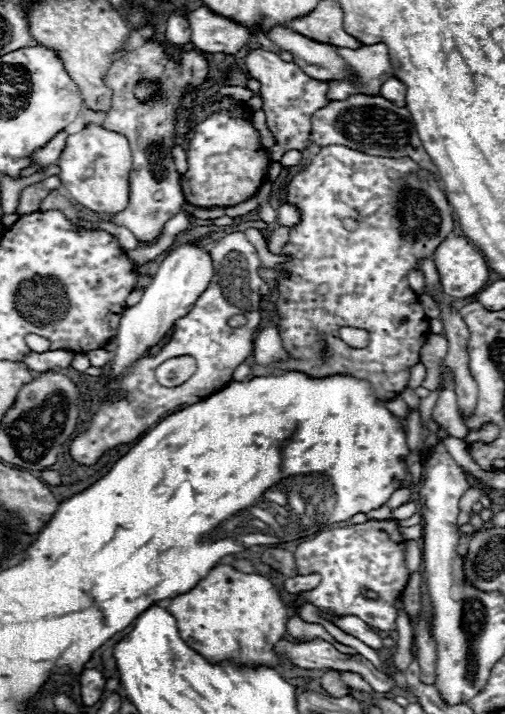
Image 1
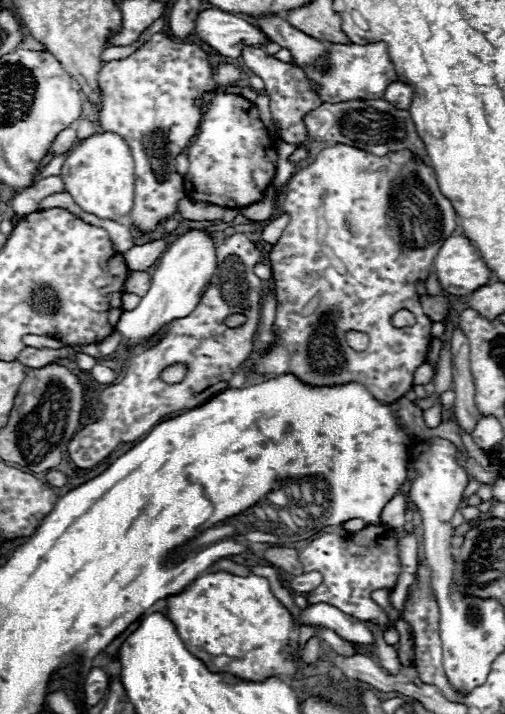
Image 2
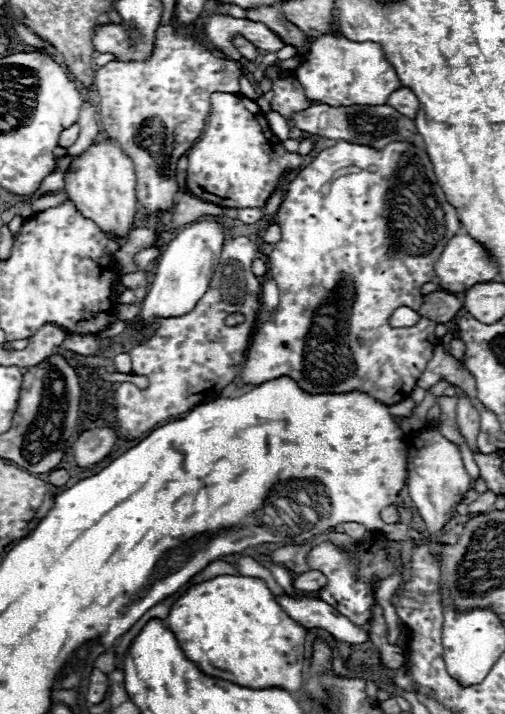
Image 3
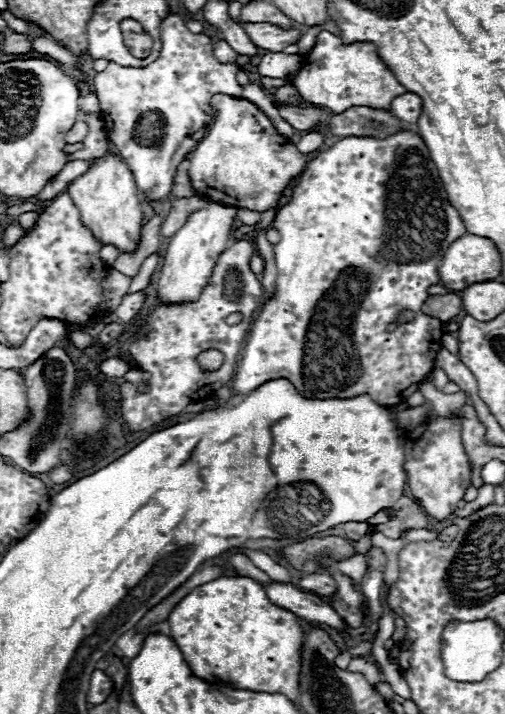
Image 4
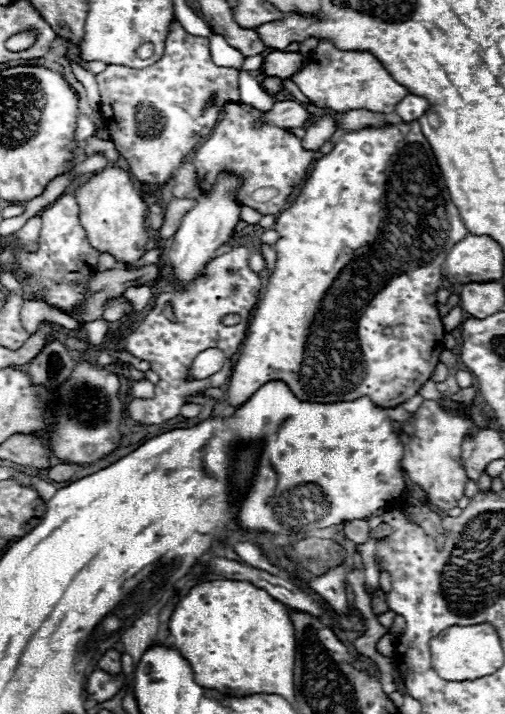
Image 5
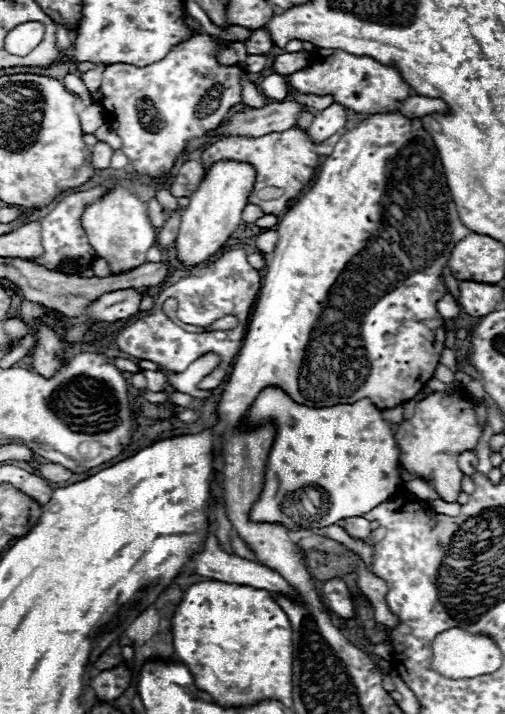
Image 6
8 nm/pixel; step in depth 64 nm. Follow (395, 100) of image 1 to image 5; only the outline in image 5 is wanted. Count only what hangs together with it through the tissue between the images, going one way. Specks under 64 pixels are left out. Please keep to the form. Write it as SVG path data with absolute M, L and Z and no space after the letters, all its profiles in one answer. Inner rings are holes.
M408 94L406 98L402 98L402 100L396 104L396 114L398 114L404 122L418 120L426 110L428 110L428 100L422 98L422 96L414 96L414 94Z

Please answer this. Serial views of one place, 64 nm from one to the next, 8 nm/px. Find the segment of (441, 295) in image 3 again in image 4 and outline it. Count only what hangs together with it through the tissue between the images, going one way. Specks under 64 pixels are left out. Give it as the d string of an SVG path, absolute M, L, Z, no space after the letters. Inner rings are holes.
M446 294L446 296L430 296L422 308L426 314L436 316L438 320L446 322L452 316L456 316L462 310L462 300L456 294Z

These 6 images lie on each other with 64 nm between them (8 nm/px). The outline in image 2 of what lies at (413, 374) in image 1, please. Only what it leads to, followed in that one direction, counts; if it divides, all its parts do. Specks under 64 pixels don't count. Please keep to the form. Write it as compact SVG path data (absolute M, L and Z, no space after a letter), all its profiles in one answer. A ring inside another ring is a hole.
M422 364L418 370L416 370L416 374L414 374L414 384L428 384L432 378L434 378L434 374L436 374L436 368L432 366L432 364Z

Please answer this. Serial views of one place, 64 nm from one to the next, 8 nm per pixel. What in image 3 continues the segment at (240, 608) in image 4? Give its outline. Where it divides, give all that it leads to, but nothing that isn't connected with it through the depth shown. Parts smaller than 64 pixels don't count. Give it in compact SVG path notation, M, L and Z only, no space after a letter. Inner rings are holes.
M224 574L202 584L194 584L176 600L176 608L172 606L166 622L178 638L178 644L184 650L186 658L192 660L206 676L224 678L246 688L284 688L292 694L302 686L306 628L292 620L276 604L274 596L260 578Z

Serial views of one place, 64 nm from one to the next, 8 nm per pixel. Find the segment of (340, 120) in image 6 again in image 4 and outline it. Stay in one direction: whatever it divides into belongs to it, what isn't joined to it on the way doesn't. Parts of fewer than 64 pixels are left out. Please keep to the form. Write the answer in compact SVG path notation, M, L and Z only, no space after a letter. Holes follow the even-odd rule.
M310 130L310 132L304 134L302 140L298 142L298 150L300 150L302 154L308 154L308 152L318 150L322 144L324 144L324 130Z

